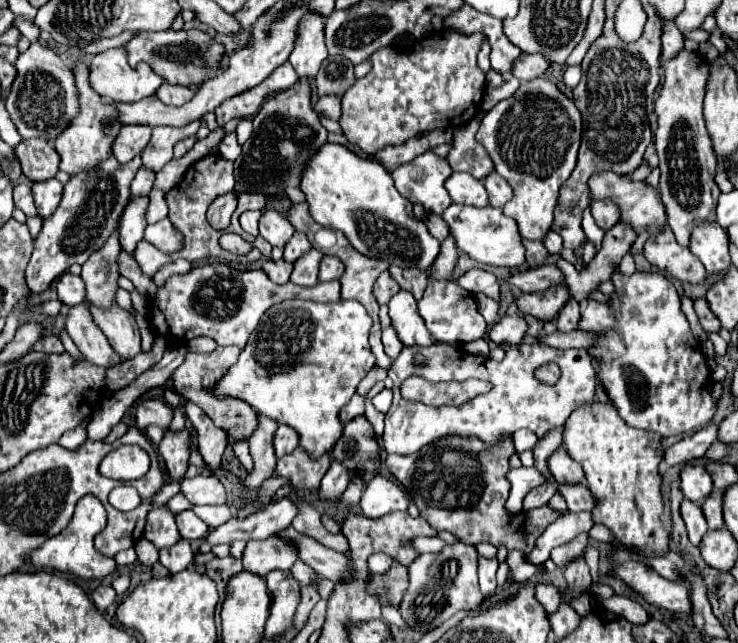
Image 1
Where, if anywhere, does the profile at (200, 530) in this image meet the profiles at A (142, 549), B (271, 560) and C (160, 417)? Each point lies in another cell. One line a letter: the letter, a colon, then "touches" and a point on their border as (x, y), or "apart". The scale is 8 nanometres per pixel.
A: apart
B: apart
C: apart

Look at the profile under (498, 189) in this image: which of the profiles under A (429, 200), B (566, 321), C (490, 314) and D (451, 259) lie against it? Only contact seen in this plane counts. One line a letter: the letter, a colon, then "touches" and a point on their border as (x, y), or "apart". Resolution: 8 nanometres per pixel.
A: apart
B: apart
C: apart
D: apart

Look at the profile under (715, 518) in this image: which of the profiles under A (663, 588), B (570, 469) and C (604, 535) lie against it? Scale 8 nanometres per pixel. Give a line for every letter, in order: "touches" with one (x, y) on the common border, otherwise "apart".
A: apart
B: apart
C: apart

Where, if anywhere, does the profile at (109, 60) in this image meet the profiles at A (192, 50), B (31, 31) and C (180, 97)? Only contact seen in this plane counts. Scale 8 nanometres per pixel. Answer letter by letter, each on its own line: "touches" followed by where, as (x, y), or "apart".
A: touches (143, 62)
B: apart
C: touches (159, 86)

